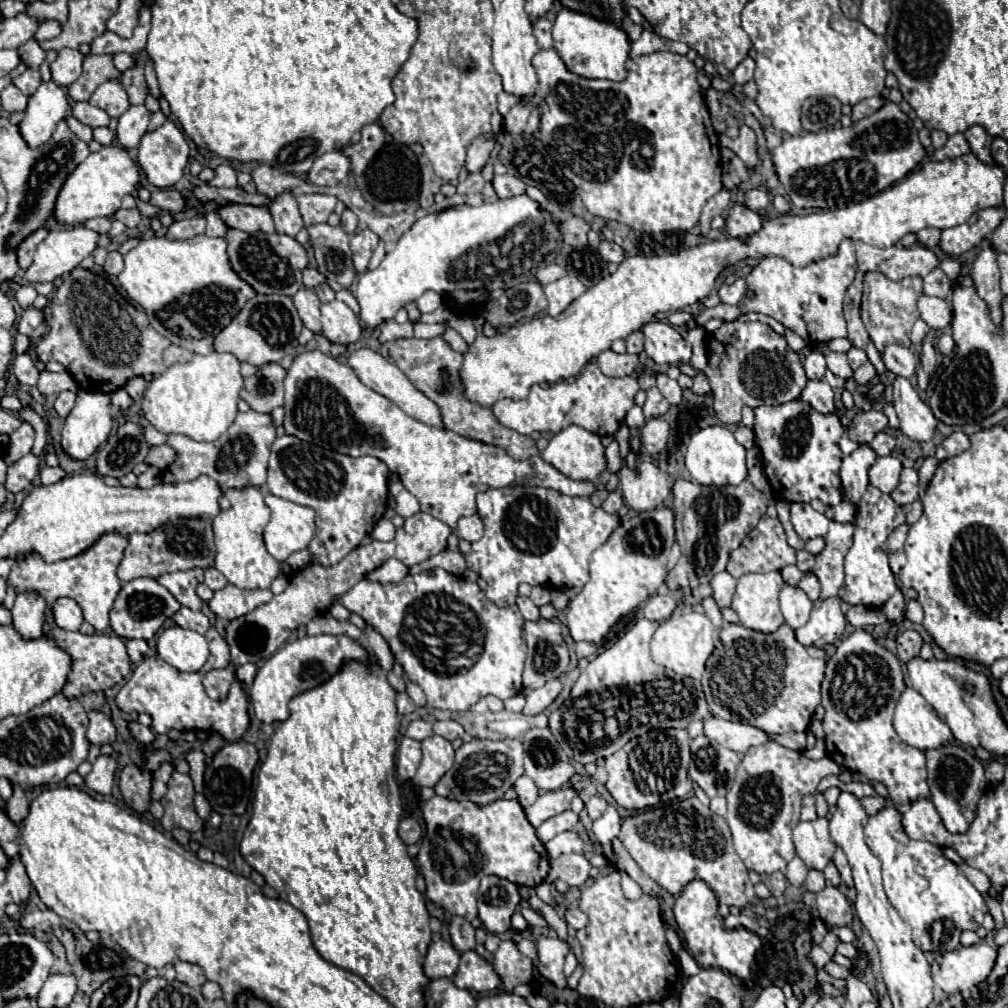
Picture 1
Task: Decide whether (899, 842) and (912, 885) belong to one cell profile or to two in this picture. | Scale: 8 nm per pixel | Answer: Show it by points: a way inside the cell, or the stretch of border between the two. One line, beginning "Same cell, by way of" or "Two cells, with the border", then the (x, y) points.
Same cell, by way of (905, 889)

